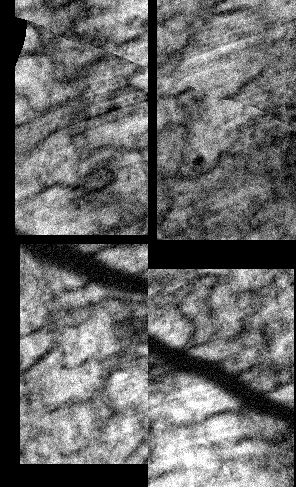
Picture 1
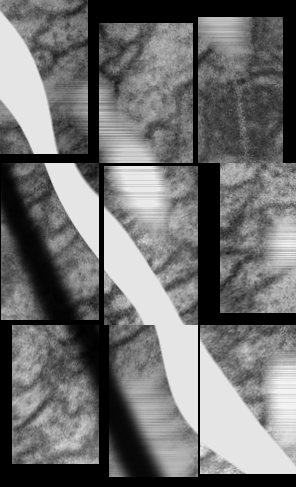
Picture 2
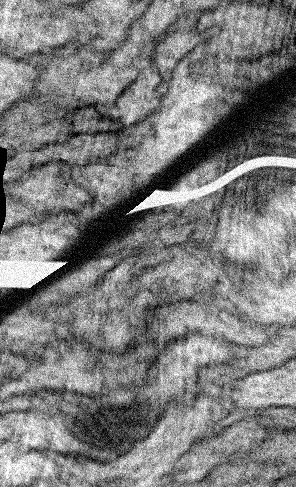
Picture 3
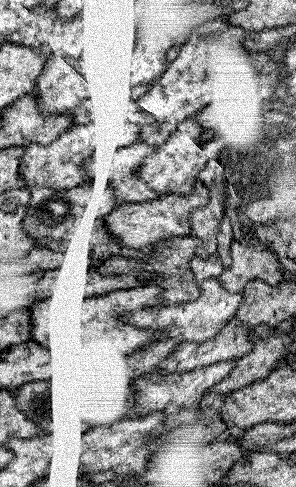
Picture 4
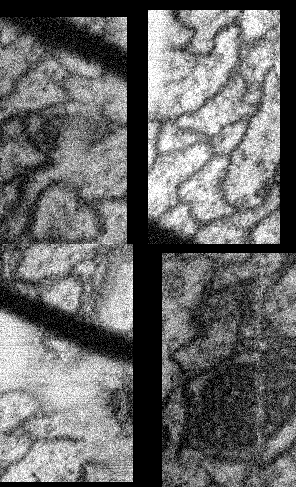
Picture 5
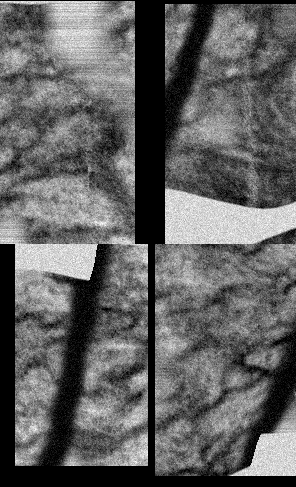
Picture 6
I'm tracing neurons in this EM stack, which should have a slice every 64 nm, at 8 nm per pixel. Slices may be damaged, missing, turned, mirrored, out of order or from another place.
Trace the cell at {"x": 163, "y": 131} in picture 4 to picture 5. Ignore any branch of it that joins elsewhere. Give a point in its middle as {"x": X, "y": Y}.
{"x": 228, "y": 139}

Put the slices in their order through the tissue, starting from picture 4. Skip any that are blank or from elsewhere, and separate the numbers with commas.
4, 3, 5, 6, 1, 2

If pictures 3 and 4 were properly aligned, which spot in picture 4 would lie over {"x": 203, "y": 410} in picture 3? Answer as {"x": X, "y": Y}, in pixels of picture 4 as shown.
{"x": 204, "y": 421}

